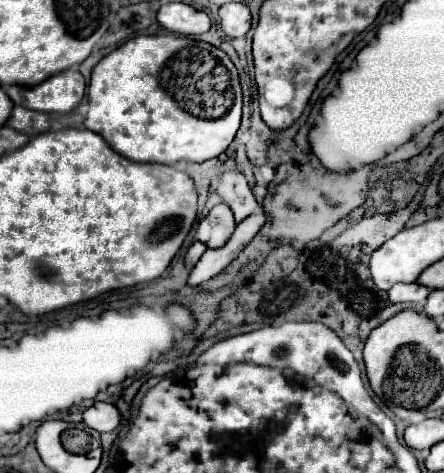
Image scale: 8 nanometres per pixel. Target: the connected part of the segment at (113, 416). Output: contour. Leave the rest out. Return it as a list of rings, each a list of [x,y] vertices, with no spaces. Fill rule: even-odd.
[[[95,403],[83,411],[83,423],[99,433],[113,431],[121,421],[121,415],[111,403]]]

